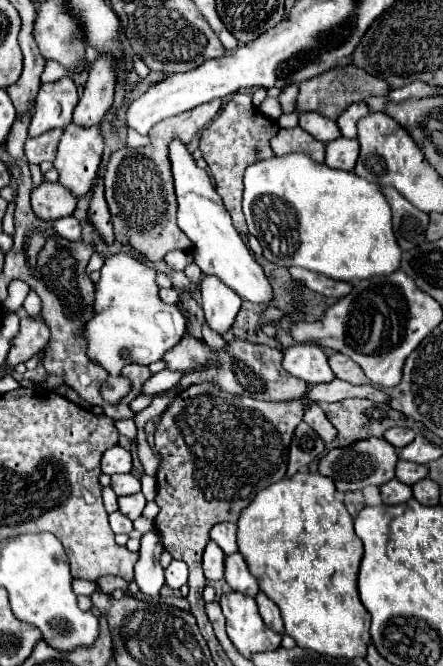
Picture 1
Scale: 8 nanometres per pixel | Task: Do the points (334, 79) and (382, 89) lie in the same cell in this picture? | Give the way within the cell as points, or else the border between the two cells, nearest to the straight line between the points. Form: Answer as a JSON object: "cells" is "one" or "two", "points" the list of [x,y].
{"cells":"one","points":[[358,83]]}

